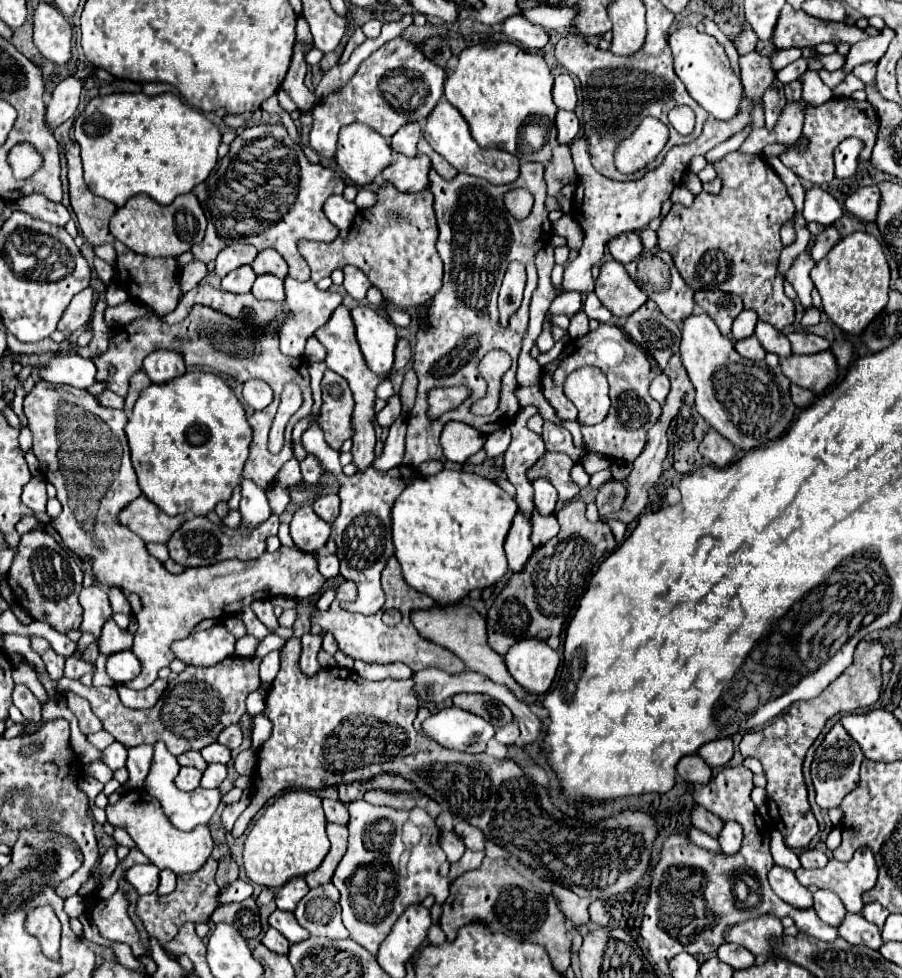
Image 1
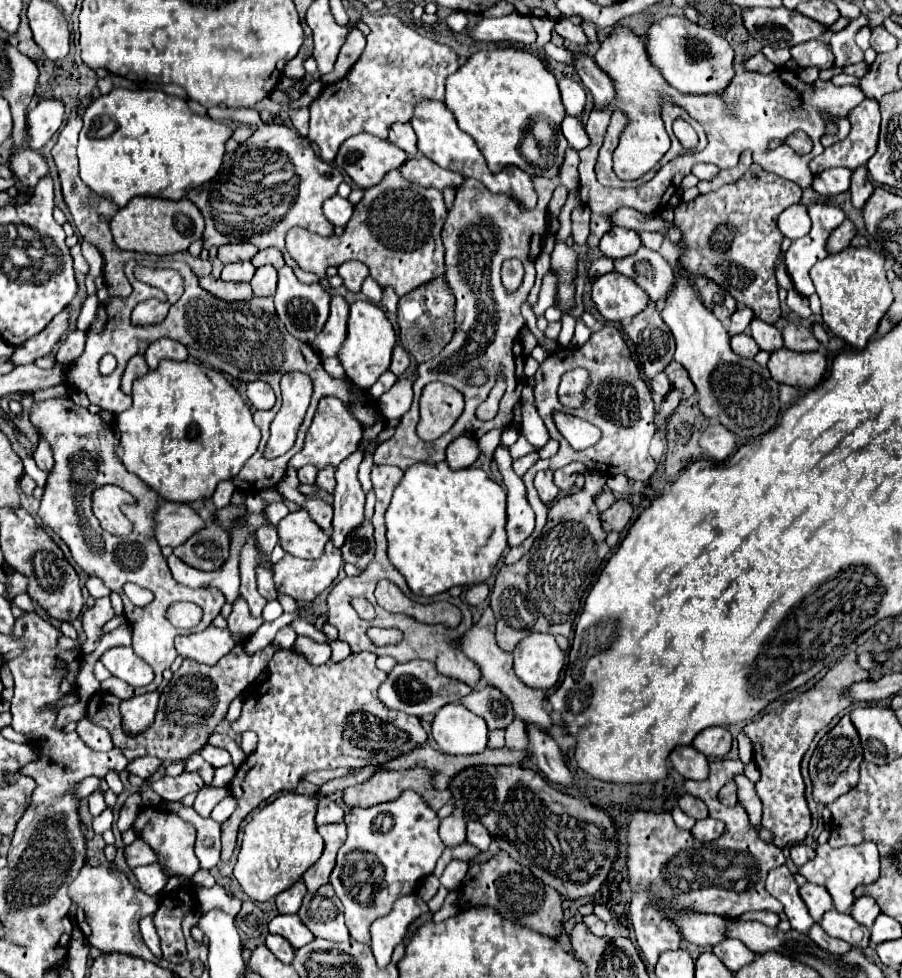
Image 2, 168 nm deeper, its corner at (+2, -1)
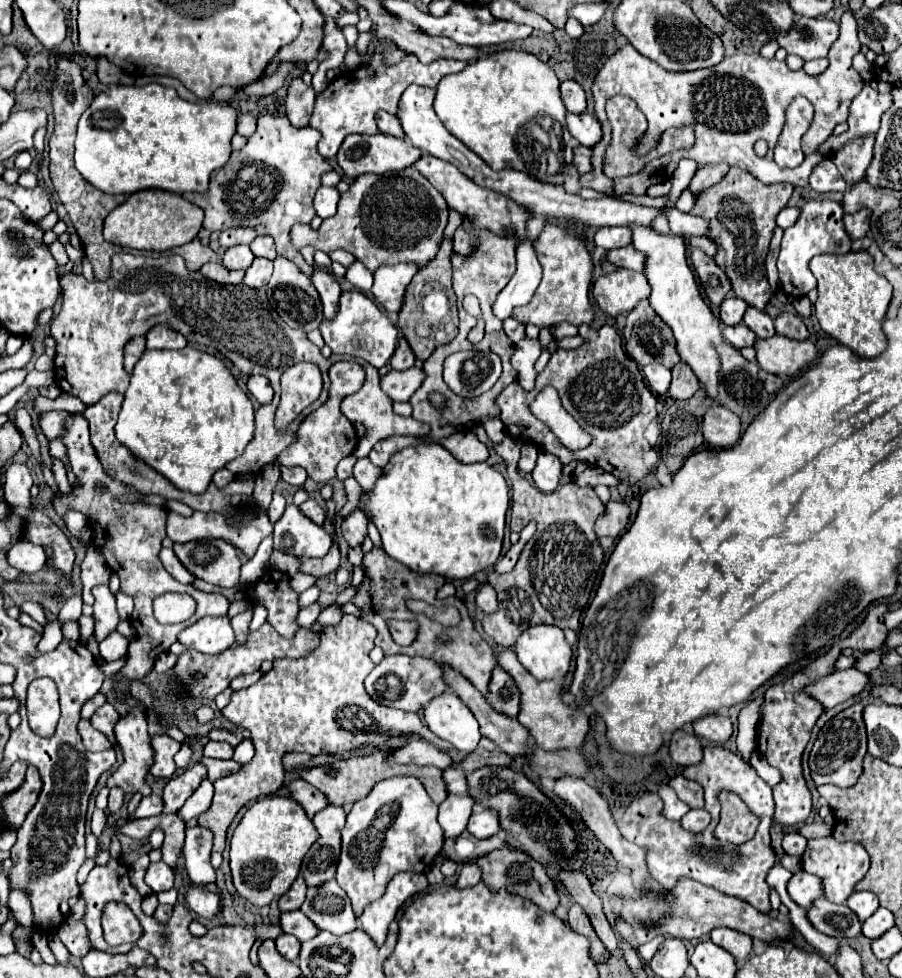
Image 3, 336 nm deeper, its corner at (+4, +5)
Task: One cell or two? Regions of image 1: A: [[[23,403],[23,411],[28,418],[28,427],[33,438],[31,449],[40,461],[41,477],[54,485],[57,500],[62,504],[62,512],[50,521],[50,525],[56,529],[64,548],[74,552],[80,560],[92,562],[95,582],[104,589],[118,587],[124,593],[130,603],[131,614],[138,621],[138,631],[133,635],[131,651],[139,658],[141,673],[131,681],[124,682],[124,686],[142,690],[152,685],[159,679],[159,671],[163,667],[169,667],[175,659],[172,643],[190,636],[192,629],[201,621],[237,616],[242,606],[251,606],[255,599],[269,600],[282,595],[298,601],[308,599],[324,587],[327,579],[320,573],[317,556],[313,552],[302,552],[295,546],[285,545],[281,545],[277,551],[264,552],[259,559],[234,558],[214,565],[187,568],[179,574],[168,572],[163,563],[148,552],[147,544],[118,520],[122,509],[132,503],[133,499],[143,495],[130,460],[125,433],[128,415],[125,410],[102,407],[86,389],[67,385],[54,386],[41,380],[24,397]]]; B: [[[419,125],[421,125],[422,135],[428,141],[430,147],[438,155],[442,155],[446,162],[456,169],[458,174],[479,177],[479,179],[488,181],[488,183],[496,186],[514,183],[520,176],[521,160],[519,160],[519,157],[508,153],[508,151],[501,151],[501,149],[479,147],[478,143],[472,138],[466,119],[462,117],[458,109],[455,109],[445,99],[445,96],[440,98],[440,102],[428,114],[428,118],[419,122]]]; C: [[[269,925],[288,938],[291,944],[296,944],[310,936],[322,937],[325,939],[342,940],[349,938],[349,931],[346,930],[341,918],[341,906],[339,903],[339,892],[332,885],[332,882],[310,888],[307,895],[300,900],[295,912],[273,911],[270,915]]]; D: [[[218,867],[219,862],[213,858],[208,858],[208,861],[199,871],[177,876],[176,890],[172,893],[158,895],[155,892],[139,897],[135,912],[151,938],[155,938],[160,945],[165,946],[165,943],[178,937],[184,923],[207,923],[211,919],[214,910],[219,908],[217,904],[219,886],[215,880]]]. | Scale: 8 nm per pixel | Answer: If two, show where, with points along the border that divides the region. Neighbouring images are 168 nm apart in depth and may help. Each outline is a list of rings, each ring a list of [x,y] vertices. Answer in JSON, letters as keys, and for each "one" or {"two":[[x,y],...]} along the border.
{"A":"one","B":"one","C":{"two":[[294,912],[293,914],[297,922],[310,935]]},"D":"one"}

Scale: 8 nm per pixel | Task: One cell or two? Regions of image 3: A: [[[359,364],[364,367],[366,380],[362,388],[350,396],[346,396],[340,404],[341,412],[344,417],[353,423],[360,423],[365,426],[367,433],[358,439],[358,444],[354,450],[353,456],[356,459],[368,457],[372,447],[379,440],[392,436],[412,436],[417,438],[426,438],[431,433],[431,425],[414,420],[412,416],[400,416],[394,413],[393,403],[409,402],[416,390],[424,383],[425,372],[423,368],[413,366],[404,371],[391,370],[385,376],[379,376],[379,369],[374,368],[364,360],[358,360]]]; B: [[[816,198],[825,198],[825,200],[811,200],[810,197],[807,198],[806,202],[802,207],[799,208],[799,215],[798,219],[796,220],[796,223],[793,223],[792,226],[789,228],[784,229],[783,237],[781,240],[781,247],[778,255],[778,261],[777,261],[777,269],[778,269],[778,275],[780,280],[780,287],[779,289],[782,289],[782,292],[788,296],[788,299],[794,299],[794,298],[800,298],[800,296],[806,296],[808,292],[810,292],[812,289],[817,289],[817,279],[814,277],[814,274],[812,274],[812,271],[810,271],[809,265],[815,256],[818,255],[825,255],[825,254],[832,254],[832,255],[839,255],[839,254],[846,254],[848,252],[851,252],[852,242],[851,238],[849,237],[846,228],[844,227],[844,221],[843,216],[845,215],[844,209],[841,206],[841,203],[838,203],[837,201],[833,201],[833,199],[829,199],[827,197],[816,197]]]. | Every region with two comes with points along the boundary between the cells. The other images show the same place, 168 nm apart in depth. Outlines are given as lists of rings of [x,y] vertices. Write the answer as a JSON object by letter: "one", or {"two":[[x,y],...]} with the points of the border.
{"A":{"two":[[381,377],[381,389],[393,402]]},"B":"one"}

